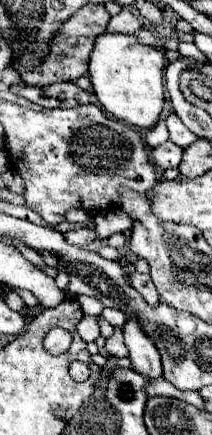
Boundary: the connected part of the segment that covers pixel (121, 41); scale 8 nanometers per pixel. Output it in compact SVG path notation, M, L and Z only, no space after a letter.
M101 34L91 52L89 76L93 92L99 104L115 116L135 128L153 128L159 122L165 104L163 90L163 68L167 60L159 48L143 46L135 36L129 34Z

